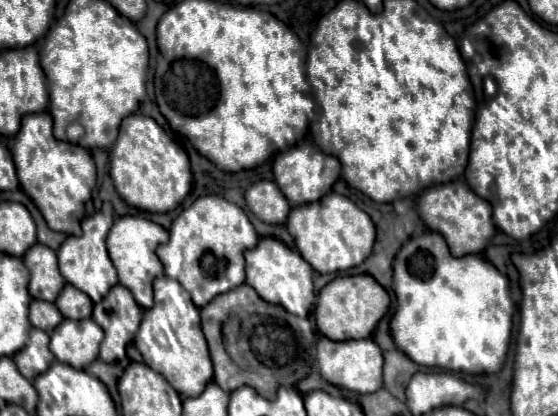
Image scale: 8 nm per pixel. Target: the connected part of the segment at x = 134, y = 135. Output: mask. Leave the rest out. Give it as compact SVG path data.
M128 115L120 125L120 135L110 151L110 177L118 195L128 205L148 213L168 213L176 209L192 187L192 169L186 149L154 119L144 115Z

